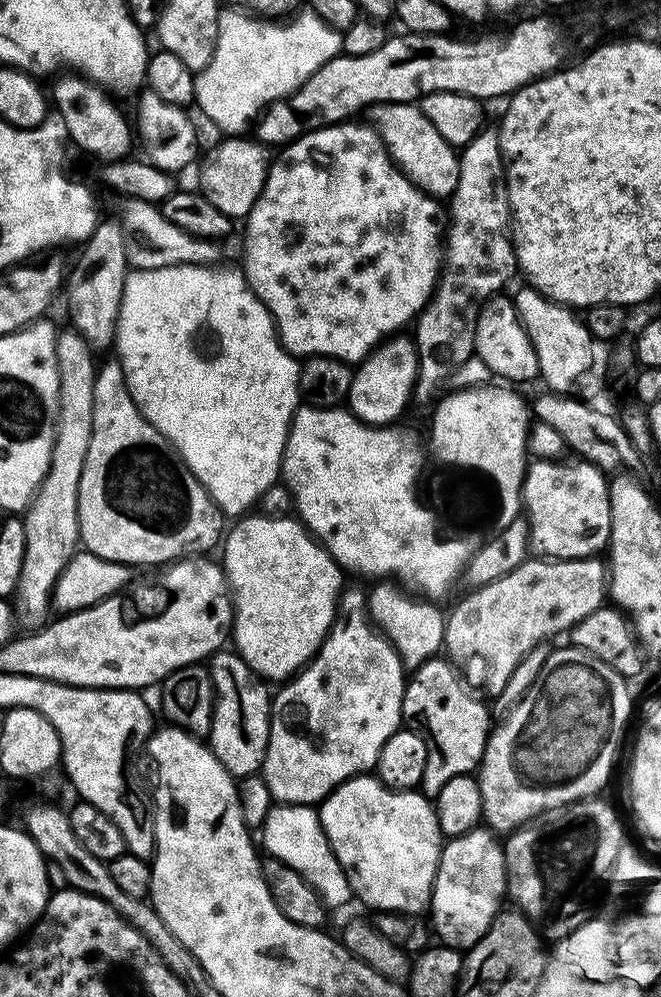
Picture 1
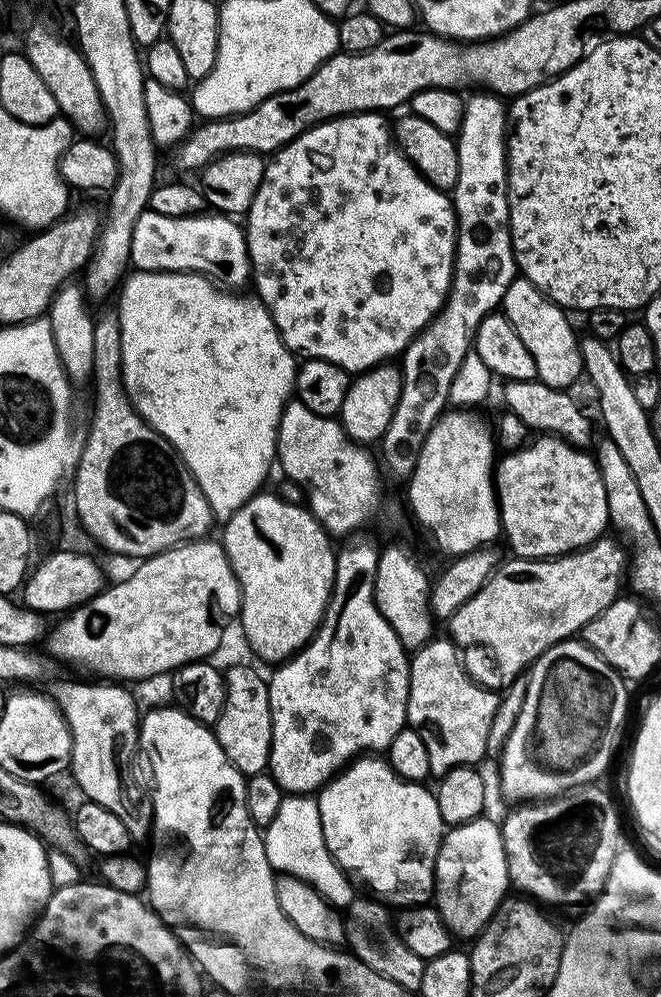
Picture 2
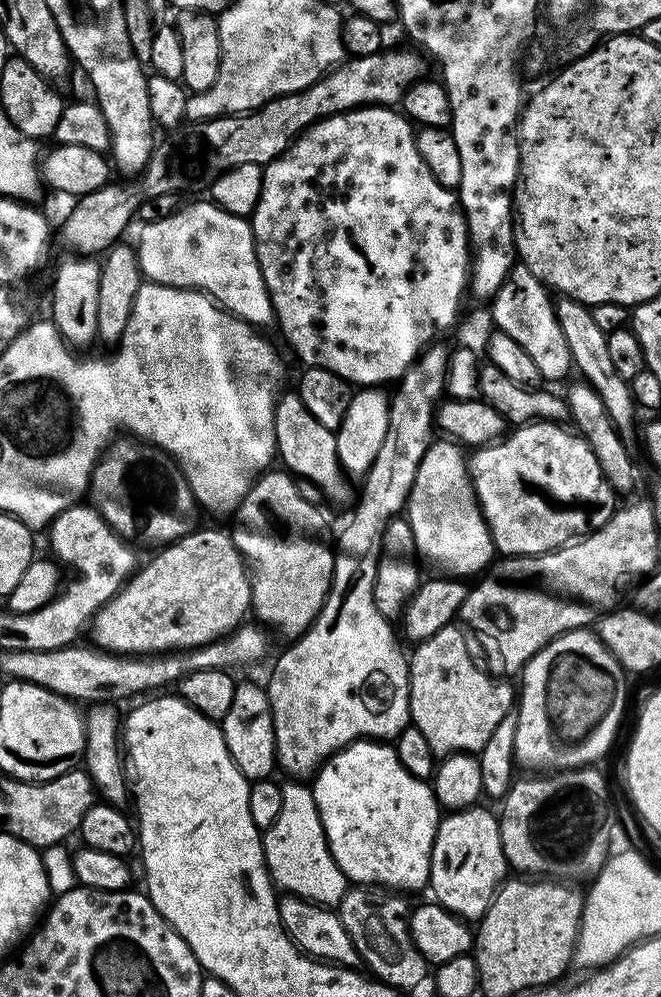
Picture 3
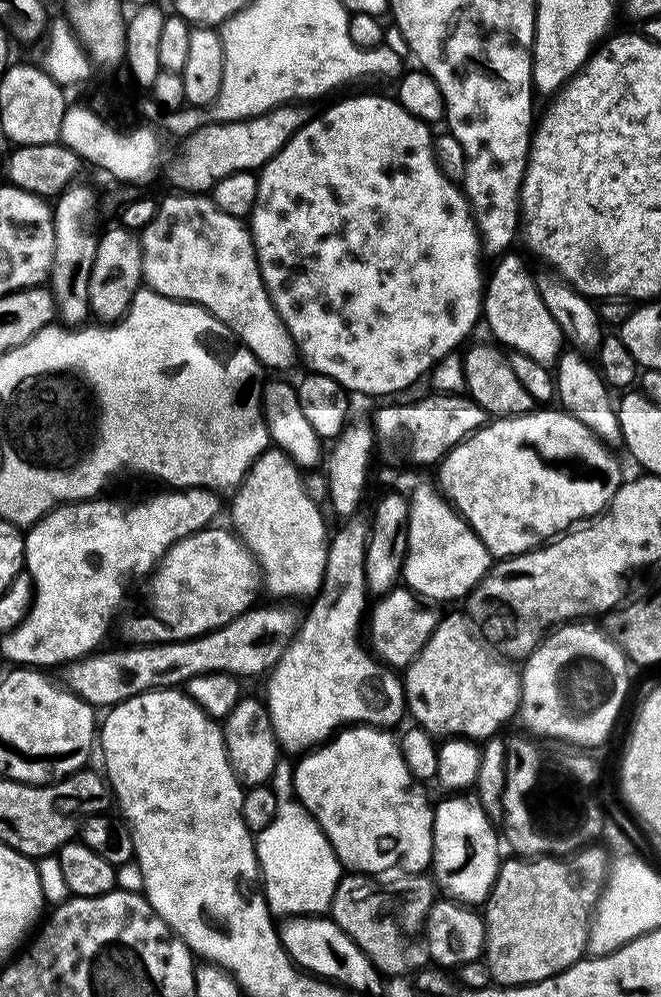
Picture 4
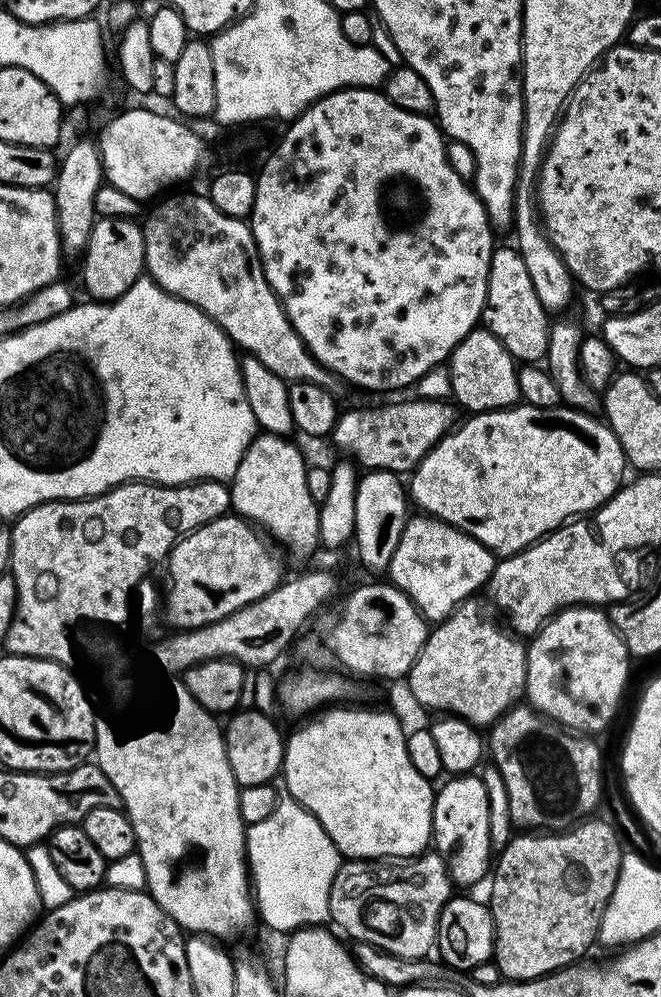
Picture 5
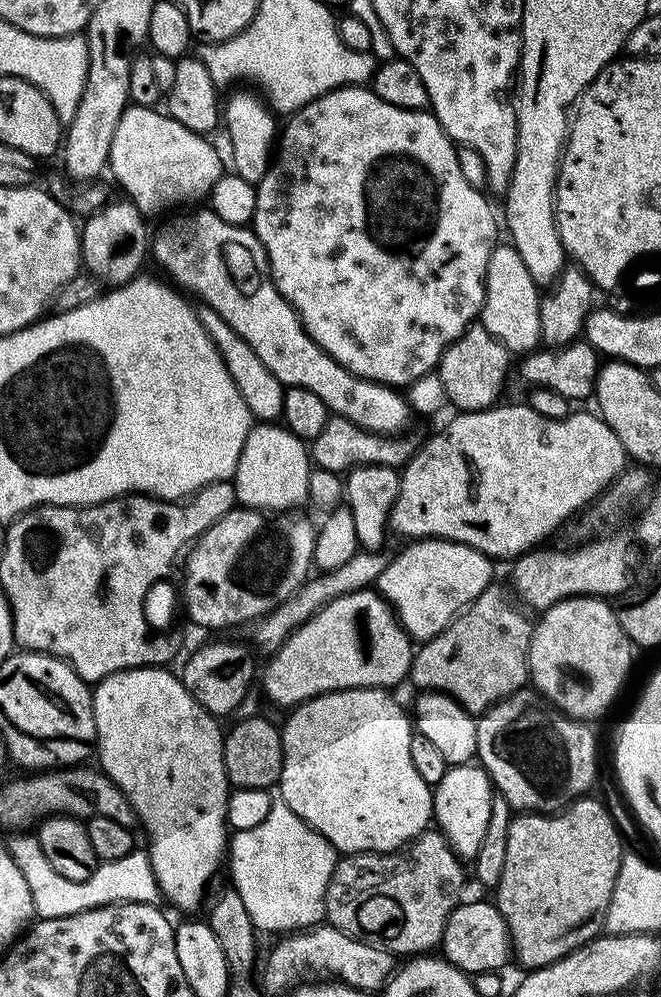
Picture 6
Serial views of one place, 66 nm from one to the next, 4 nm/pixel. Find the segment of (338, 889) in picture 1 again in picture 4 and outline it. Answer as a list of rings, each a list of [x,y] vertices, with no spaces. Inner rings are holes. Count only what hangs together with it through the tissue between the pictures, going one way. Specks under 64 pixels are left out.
[[[291,763],[276,765],[270,786],[276,792],[278,810],[274,814],[274,822],[254,836],[264,901],[276,918],[327,913],[342,875],[342,865],[336,857],[336,851],[332,849],[332,843],[296,795],[296,787],[292,785],[293,771]]]

